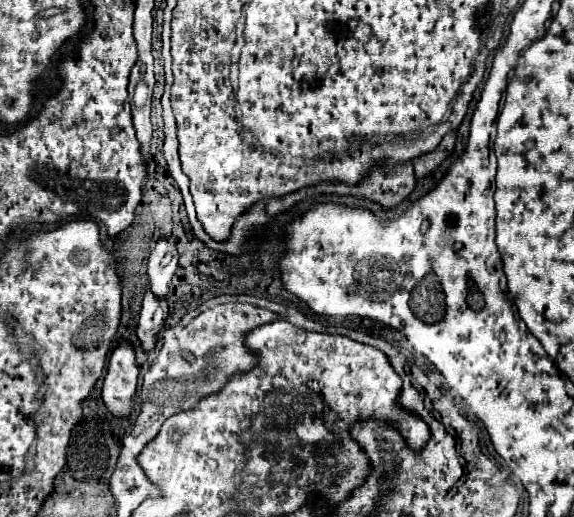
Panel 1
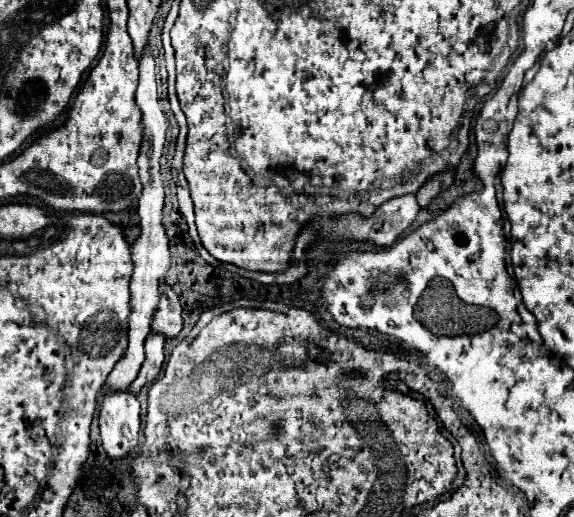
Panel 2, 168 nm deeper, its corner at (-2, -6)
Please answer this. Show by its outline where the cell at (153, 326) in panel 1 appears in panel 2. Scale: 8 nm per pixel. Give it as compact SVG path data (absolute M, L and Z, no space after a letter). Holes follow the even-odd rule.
M148 335L148 341L146 341L146 361L144 361L136 381L130 385L128 391L132 395L138 395L144 385L154 383L158 379L158 375L160 375L162 363L164 363L164 337Z

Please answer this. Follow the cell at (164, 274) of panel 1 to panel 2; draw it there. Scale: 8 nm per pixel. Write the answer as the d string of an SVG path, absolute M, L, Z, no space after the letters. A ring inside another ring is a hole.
M166 283L160 285L160 309L156 311L152 331L154 335L164 335L166 339L176 339L182 331L182 307L178 295Z

